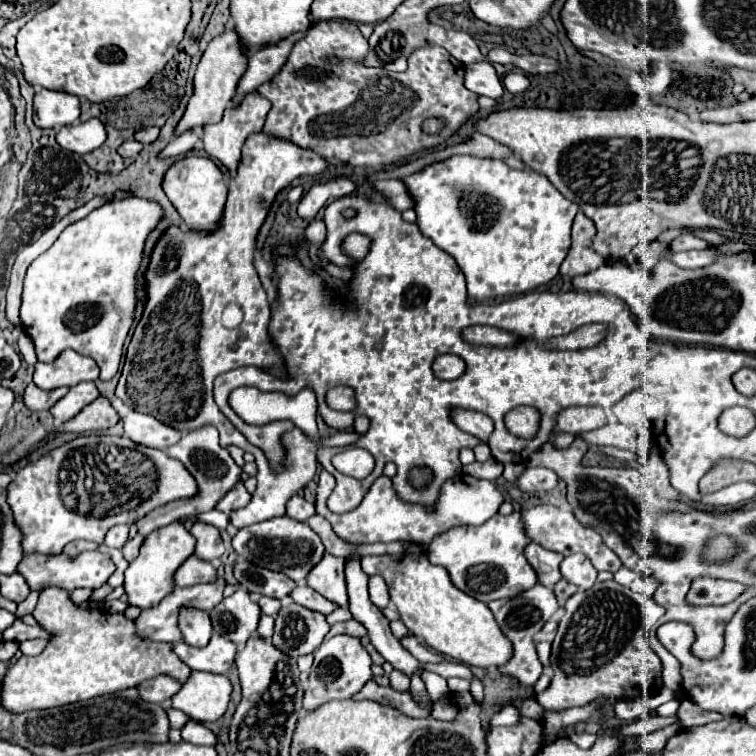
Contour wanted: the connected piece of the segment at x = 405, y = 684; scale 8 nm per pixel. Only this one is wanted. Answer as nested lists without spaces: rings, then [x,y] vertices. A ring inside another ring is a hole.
[[[392,670],[392,674],[390,674],[390,688],[396,690],[396,692],[406,692],[410,688],[410,680],[404,674]]]

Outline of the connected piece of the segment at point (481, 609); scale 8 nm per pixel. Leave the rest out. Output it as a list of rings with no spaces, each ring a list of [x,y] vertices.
[[[424,552],[406,554],[400,562],[394,562],[388,554],[362,556],[362,568],[368,576],[384,576],[390,588],[390,600],[396,604],[404,626],[438,654],[476,668],[500,668],[514,654],[510,640],[498,628],[490,608],[458,590],[450,582],[448,572],[430,564]]]

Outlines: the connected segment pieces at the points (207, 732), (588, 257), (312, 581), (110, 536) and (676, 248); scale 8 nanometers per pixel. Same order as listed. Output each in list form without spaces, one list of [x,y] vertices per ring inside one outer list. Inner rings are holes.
[[[188,720],[184,726],[182,726],[182,740],[190,742],[190,744],[206,744],[206,746],[214,746],[216,744],[216,736],[210,728],[202,726],[200,722],[196,720]]]
[[[578,212],[572,224],[572,248],[560,266],[560,274],[574,278],[580,274],[588,274],[604,264],[604,258],[594,252],[592,240],[594,224],[590,218],[584,216],[584,212]]]
[[[324,554],[320,564],[316,564],[308,574],[308,586],[314,588],[318,594],[322,594],[326,600],[338,604],[340,608],[348,608],[348,594],[344,582],[344,558]]]
[[[114,526],[114,528],[110,528],[110,532],[106,534],[106,538],[104,538],[104,544],[108,546],[108,548],[122,548],[124,544],[128,542],[128,526]]]
[[[684,234],[684,236],[678,236],[672,244],[670,244],[670,254],[676,254],[680,252],[682,248],[712,248],[708,242],[692,236],[692,234]]]

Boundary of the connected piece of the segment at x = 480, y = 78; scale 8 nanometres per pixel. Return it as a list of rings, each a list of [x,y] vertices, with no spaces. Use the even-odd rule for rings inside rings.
[[[488,60],[466,66],[464,86],[474,94],[482,94],[482,96],[490,96],[490,98],[502,96],[502,84],[496,76],[494,66]]]

